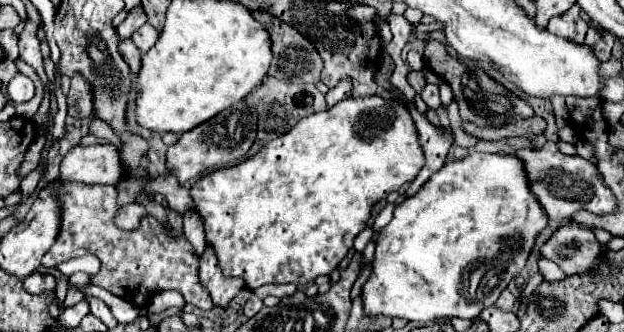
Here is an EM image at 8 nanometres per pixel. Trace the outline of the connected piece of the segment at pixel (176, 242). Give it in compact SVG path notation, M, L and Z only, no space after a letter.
M66 179L56 181L60 189L56 191L56 201L60 205L60 231L56 243L48 251L48 257L42 257L44 267L54 267L56 263L82 257L92 253L100 259L102 267L98 275L90 277L92 285L98 285L112 295L132 303L142 309L150 303L150 297L156 291L174 289L182 293L184 301L198 309L212 309L212 299L204 293L204 287L198 283L198 257L192 251L192 245L186 237L168 237L162 223L146 215L140 221L138 229L122 231L116 227L114 217L118 213L118 189L110 185L84 185Z

